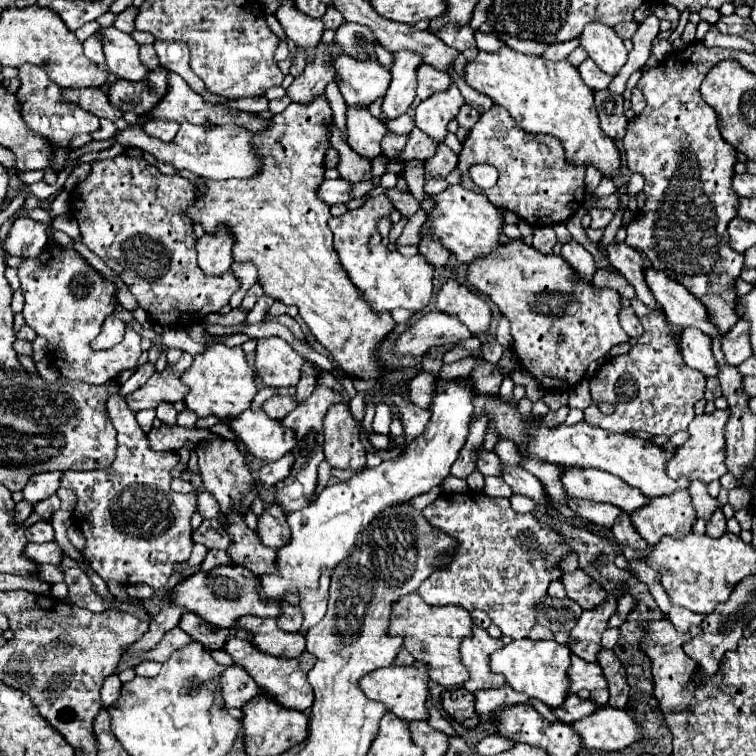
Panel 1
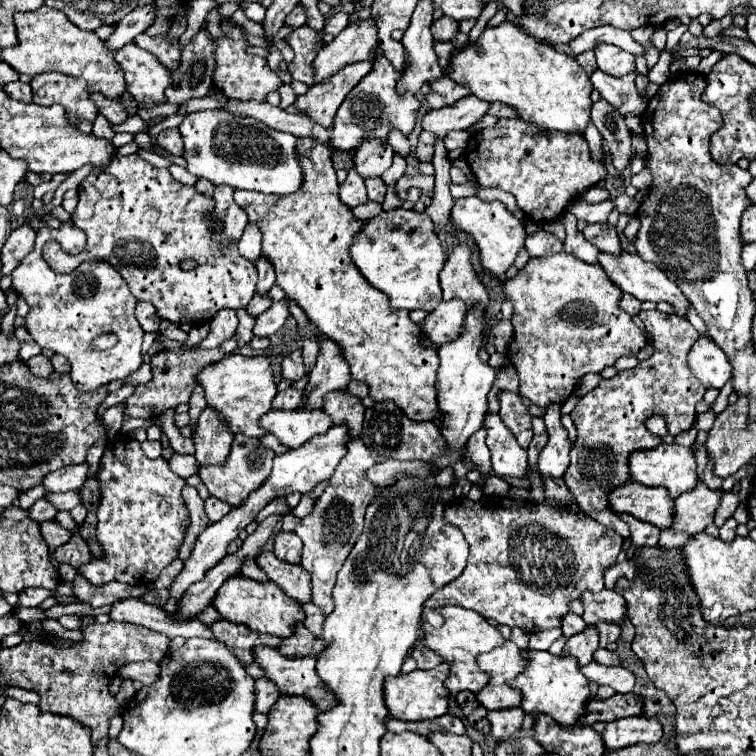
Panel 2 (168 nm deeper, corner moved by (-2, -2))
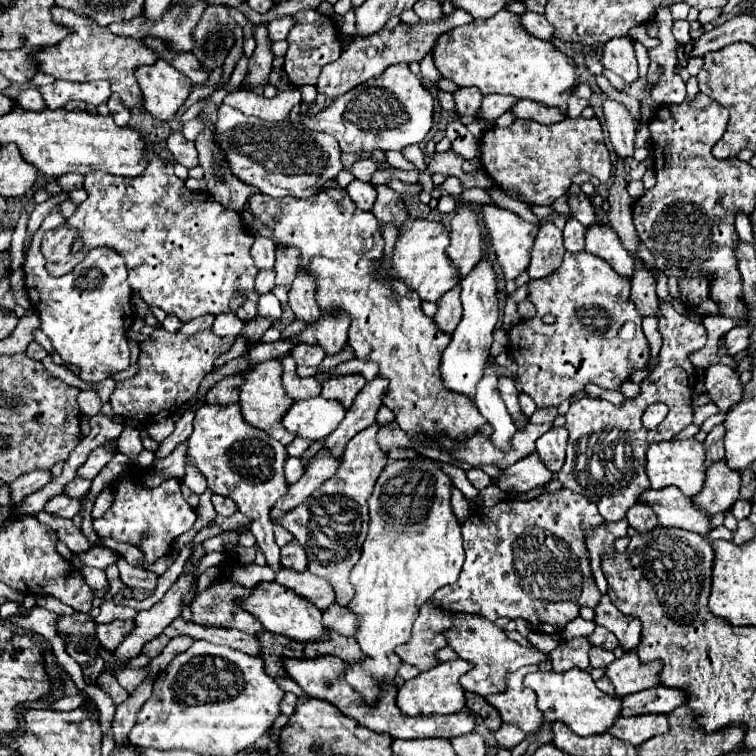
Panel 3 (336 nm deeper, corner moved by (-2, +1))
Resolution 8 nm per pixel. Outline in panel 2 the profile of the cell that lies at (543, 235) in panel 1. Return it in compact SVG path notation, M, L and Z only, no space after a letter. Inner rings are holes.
M540 230L540 232L530 234L526 238L526 250L534 258L538 258L538 256L554 256L554 254L558 254L562 250L562 244L552 234Z

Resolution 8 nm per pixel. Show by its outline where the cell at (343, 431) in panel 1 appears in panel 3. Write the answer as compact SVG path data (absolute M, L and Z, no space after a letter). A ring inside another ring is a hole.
M360 373L334 375L322 383L322 397L338 399L348 409L364 385L366 385L366 379Z

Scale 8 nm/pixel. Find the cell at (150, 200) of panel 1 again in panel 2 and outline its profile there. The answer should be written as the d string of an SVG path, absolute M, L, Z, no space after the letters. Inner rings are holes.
M138 154L118 156L118 158L112 158L112 162L110 162L106 168L94 168L94 170L82 180L82 184L80 184L80 188L78 188L78 196L80 196L80 200L78 200L76 210L72 212L72 220L74 220L74 224L76 224L78 228L82 228L82 230L86 232L88 242L86 242L86 248L84 248L80 254L76 254L76 256L68 256L68 253L64 252L60 245L54 240L47 242L46 246L44 246L44 260L46 260L56 272L68 274L68 272L72 272L80 262L86 262L86 260L104 260L104 262L108 262L110 266L114 266L114 268L122 274L122 278L126 280L130 292L132 292L138 300L144 300L144 302L154 304L158 316L160 316L162 320L172 322L172 324L192 324L192 326L204 324L204 322L208 322L218 310L222 310L222 308L234 308L234 310L236 310L236 308L246 308L246 304L252 300L252 296L254 296L254 292L256 292L256 266L238 254L236 244L234 244L234 248L230 248L230 252L224 252L222 256L218 256L218 252L214 252L214 244L210 244L212 220L206 222L206 220L204 220L204 214L206 214L206 212L212 212L214 200L202 196L202 194L196 192L196 188L192 188L192 186L186 186L186 184L182 184L182 182L176 182L176 180L170 176L168 170L160 170L160 168L150 166L150 164L144 162Z

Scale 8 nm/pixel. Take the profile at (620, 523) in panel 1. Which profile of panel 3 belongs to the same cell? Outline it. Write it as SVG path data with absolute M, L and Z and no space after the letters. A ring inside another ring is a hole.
M638 501L634 507L630 507L626 517L628 517L628 523L638 531L650 531L658 525L656 513L650 509L650 505L646 505L642 501Z

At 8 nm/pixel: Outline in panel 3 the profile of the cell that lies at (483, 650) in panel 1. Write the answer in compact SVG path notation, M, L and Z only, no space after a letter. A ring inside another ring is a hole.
M530 665L530 667L522 667L514 673L510 673L510 677L506 679L508 681L506 693L490 695L486 701L490 701L490 705L494 705L500 711L504 723L516 725L524 733L536 735L544 723L544 717L542 717L540 709L536 707L536 693L532 689L524 687L524 683L522 683L524 675L528 675L532 671L538 671L538 667Z

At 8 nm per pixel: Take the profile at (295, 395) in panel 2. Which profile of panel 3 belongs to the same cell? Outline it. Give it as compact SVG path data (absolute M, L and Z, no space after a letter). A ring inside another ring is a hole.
M286 355L282 359L282 383L284 383L284 389L286 393L294 399L294 401L300 401L300 399L308 399L308 397L318 397L320 395L320 389L322 385L318 383L316 377L298 377L296 373L296 363L290 355Z

